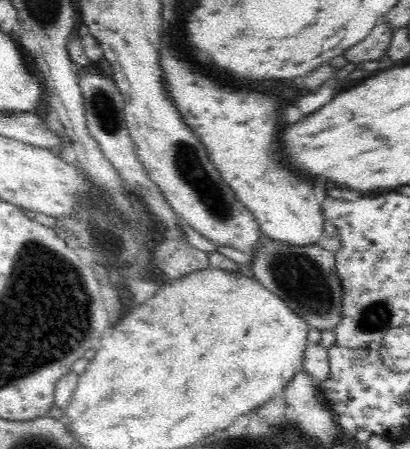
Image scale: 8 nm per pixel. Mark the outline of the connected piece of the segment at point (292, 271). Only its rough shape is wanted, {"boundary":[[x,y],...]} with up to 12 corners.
{"boundary":[[261,232],[251,268],[310,328],[333,331],[343,287],[333,252]]}

